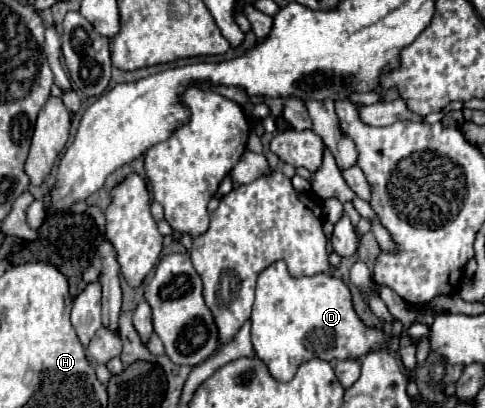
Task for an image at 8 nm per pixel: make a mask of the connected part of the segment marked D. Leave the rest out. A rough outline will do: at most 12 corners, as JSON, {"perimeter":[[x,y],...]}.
{"perimeter":[[260,272],[254,352],[280,382],[312,358],[360,360],[390,332],[332,274]]}

